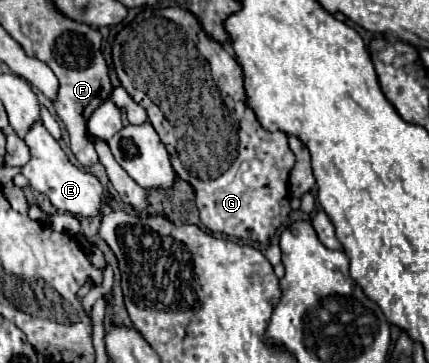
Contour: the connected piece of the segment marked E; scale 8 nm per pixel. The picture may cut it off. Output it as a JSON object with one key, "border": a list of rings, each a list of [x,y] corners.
{"border":[[[34,124],[34,128],[26,134],[24,142],[32,152],[32,160],[22,168],[22,174],[30,180],[30,186],[46,194],[60,212],[70,212],[78,218],[98,218],[104,202],[102,182],[94,174],[70,164],[62,146],[48,134],[48,130],[42,124]]]}

